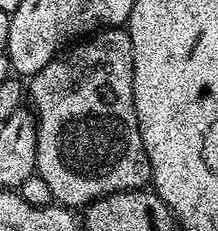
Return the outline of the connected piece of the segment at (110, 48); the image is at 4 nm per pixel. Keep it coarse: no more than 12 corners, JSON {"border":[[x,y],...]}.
{"border":[[124,28],[27,85],[58,205],[145,189]]}

